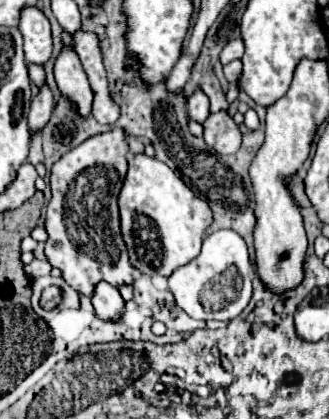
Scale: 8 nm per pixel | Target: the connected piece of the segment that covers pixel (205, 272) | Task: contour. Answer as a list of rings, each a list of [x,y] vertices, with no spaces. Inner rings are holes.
[[[220,229],[220,231],[214,231],[214,233],[208,233],[204,239],[202,239],[202,251],[196,259],[192,259],[188,265],[182,265],[178,267],[170,277],[168,277],[168,285],[170,285],[170,291],[176,299],[176,303],[194,319],[232,319],[236,315],[240,315],[244,311],[244,307],[248,305],[250,297],[252,297],[252,281],[250,281],[250,273],[252,273],[252,265],[250,265],[250,257],[248,257],[248,249],[246,249],[246,243],[244,239],[236,233],[236,231],[230,231],[230,229]],[[230,265],[236,265],[236,269],[240,271],[242,279],[244,279],[244,285],[242,285],[242,291],[238,293],[238,297],[228,303],[224,309],[220,311],[204,311],[202,307],[202,301],[200,301],[200,295],[202,295],[202,287],[214,277],[214,275],[220,275],[224,269],[228,269]]]

